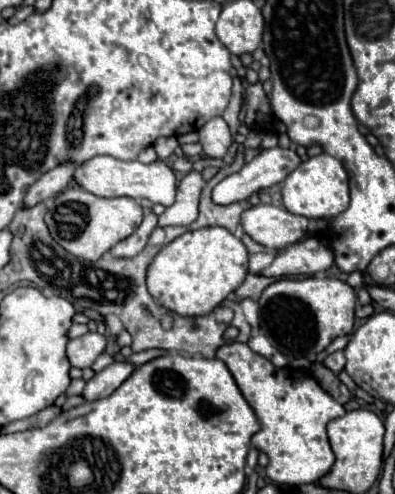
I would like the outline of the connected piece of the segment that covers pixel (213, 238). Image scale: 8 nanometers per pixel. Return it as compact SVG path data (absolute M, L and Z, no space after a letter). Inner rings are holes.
M225 228L189 230L169 242L147 268L147 290L167 310L179 316L211 314L247 276L247 250Z

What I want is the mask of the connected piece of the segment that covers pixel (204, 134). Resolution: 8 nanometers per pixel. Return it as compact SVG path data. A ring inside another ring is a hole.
M213 118L209 120L201 130L199 130L199 142L203 146L205 156L209 158L223 158L225 152L231 146L231 132L229 126L225 124L223 118Z

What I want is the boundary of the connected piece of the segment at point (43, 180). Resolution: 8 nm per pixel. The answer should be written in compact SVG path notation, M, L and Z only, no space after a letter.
M61 162L59 166L51 168L47 174L43 174L29 190L25 196L25 206L35 206L37 202L55 198L61 190L67 188L75 172L75 162Z

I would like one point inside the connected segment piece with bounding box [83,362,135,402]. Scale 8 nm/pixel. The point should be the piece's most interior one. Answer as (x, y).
(104, 383)

